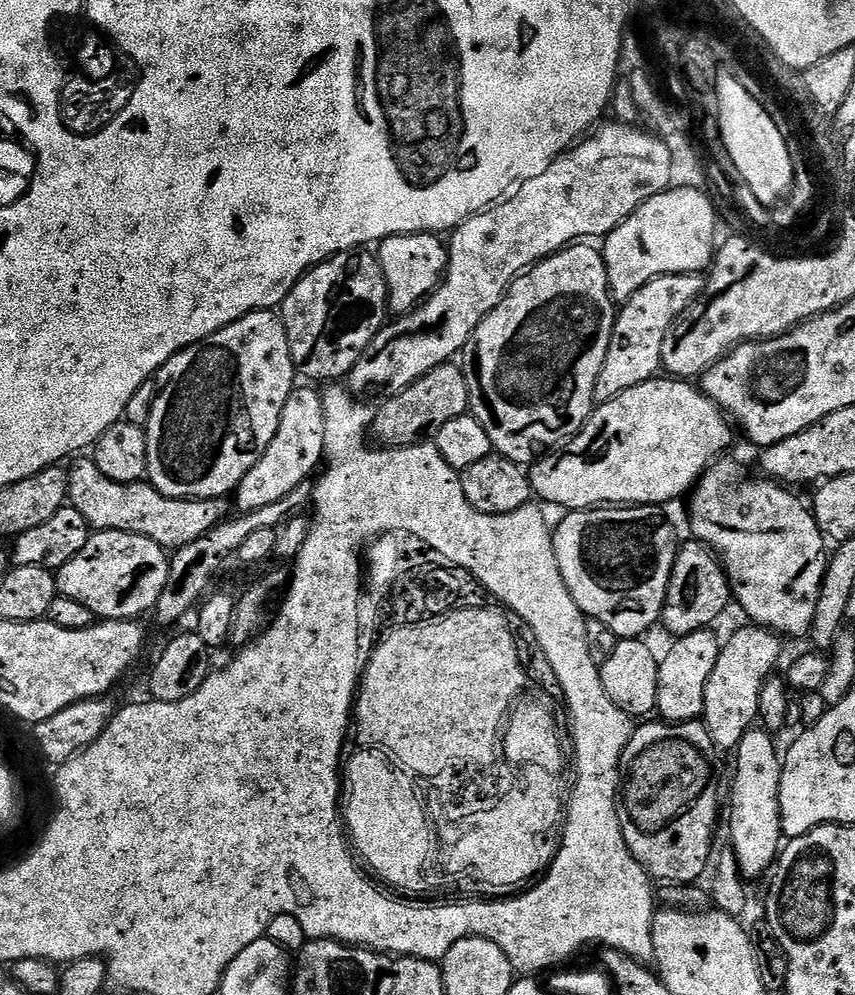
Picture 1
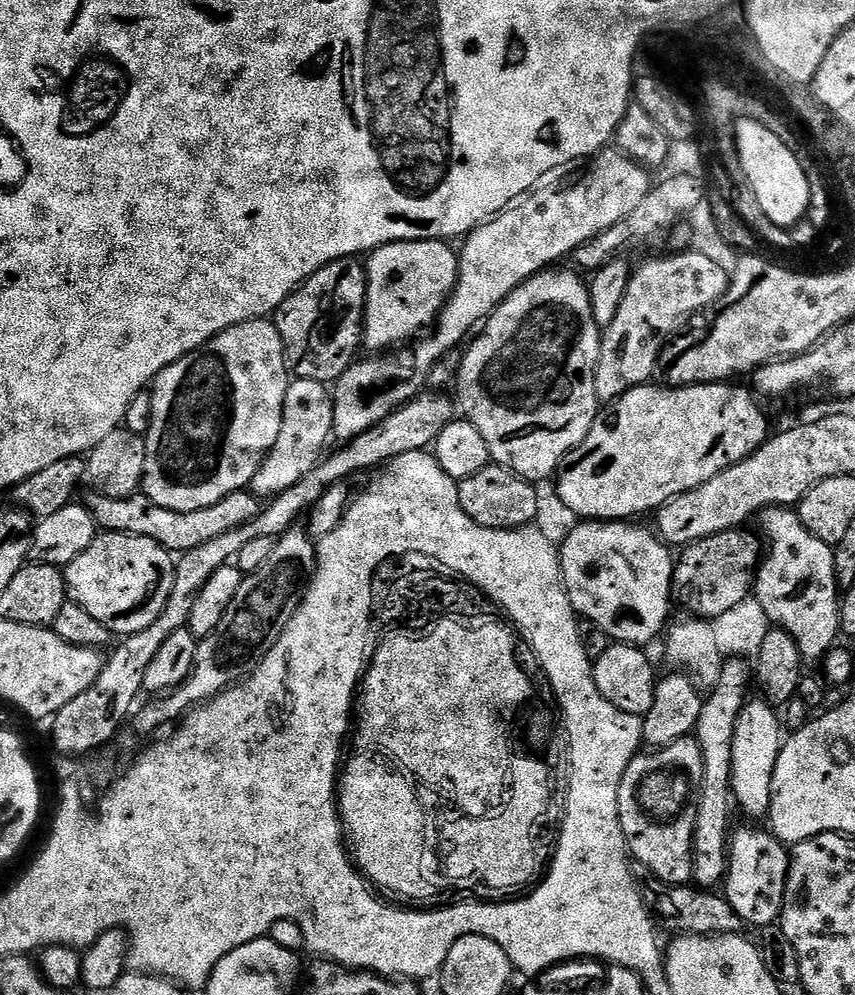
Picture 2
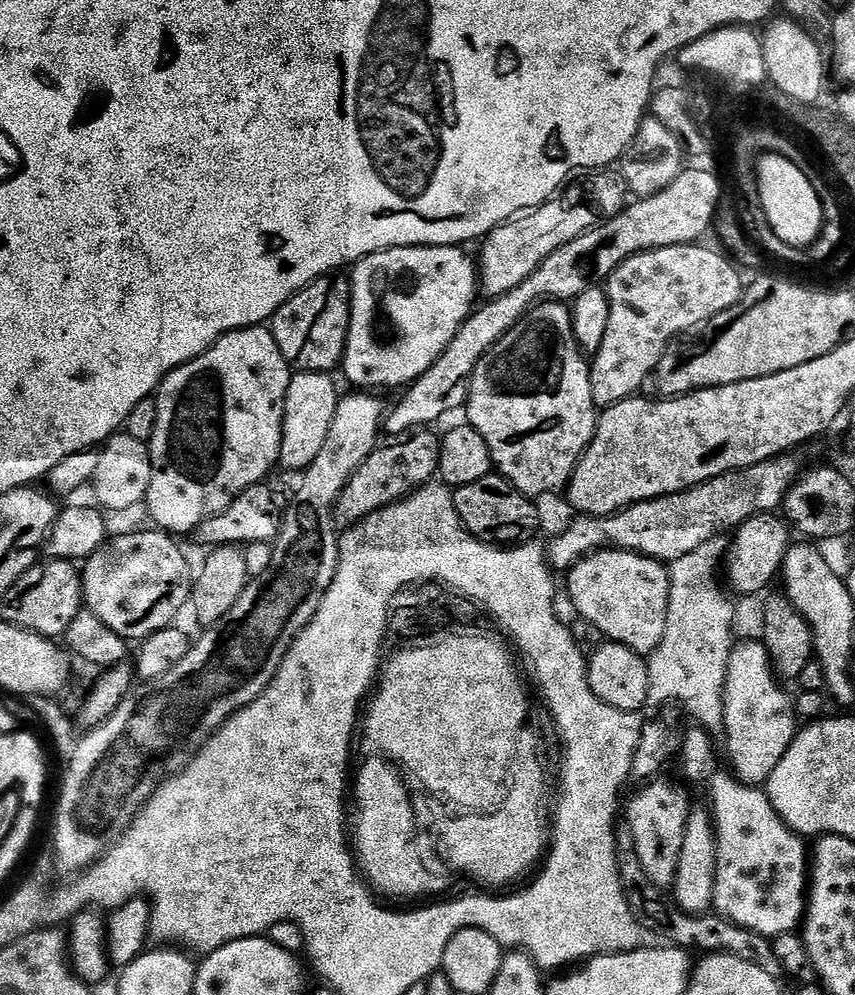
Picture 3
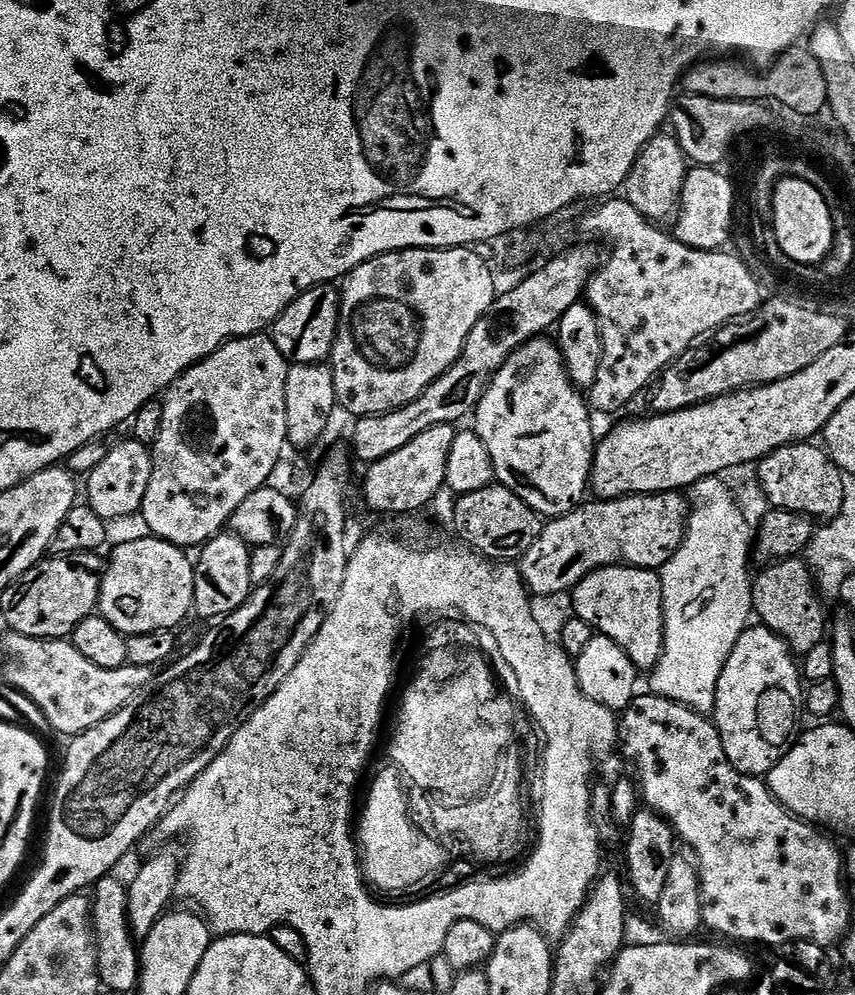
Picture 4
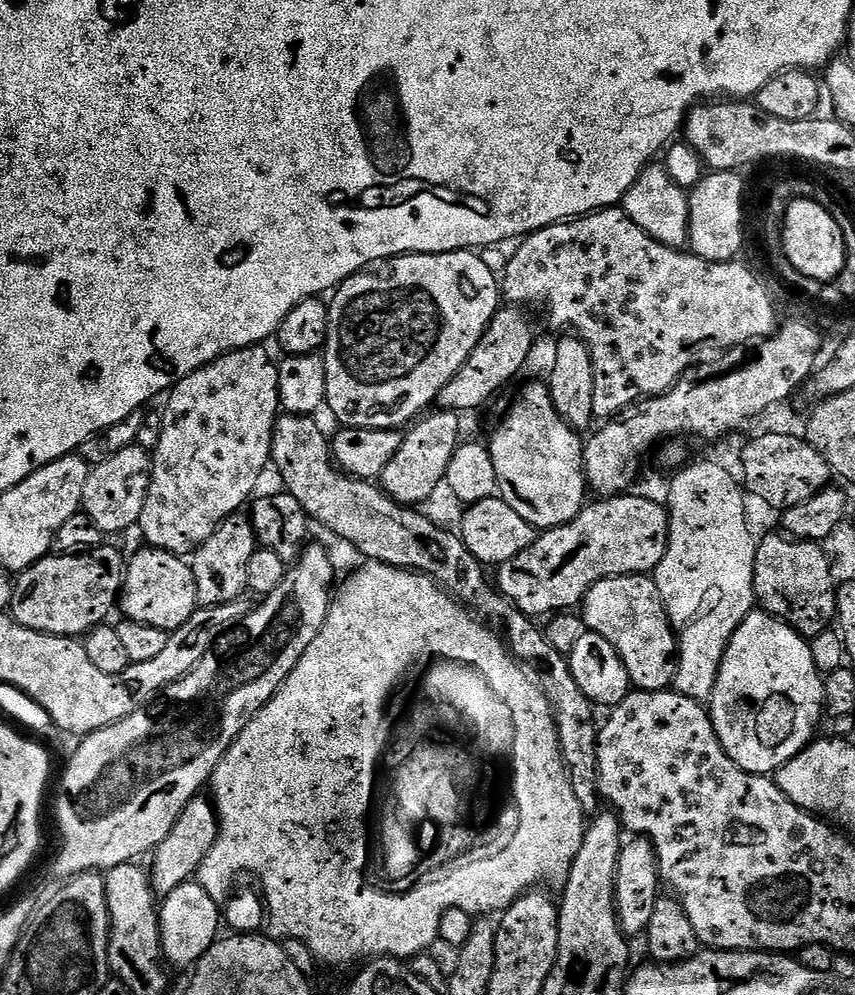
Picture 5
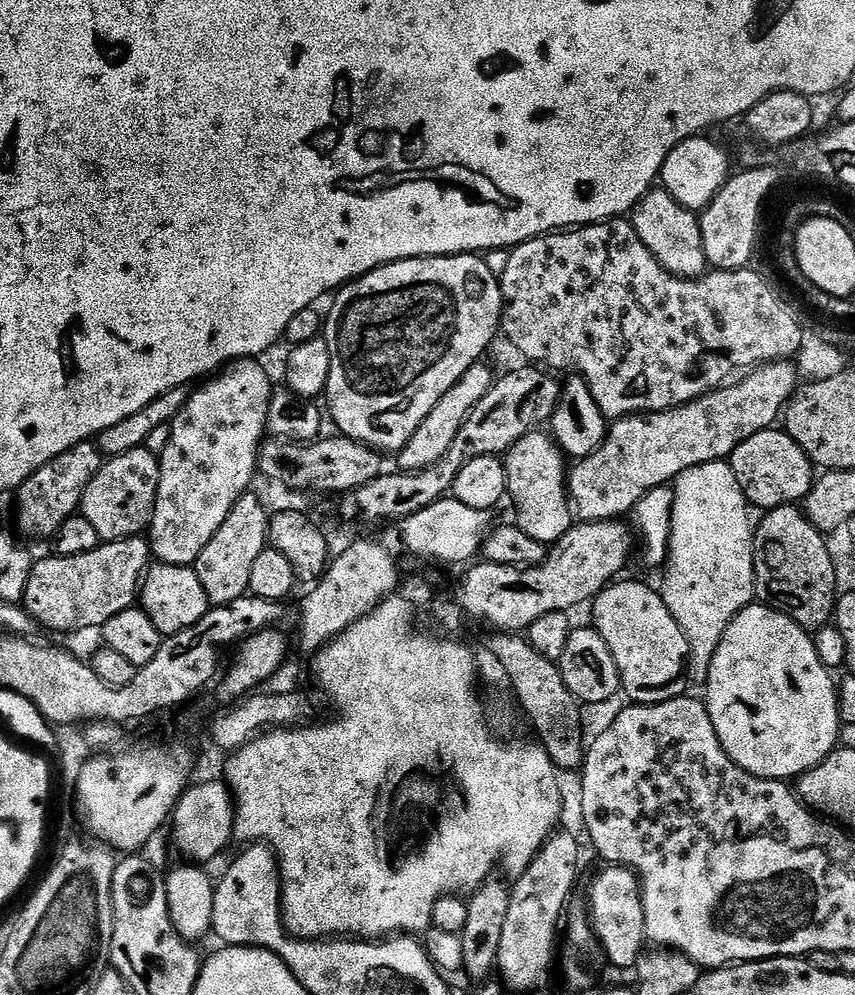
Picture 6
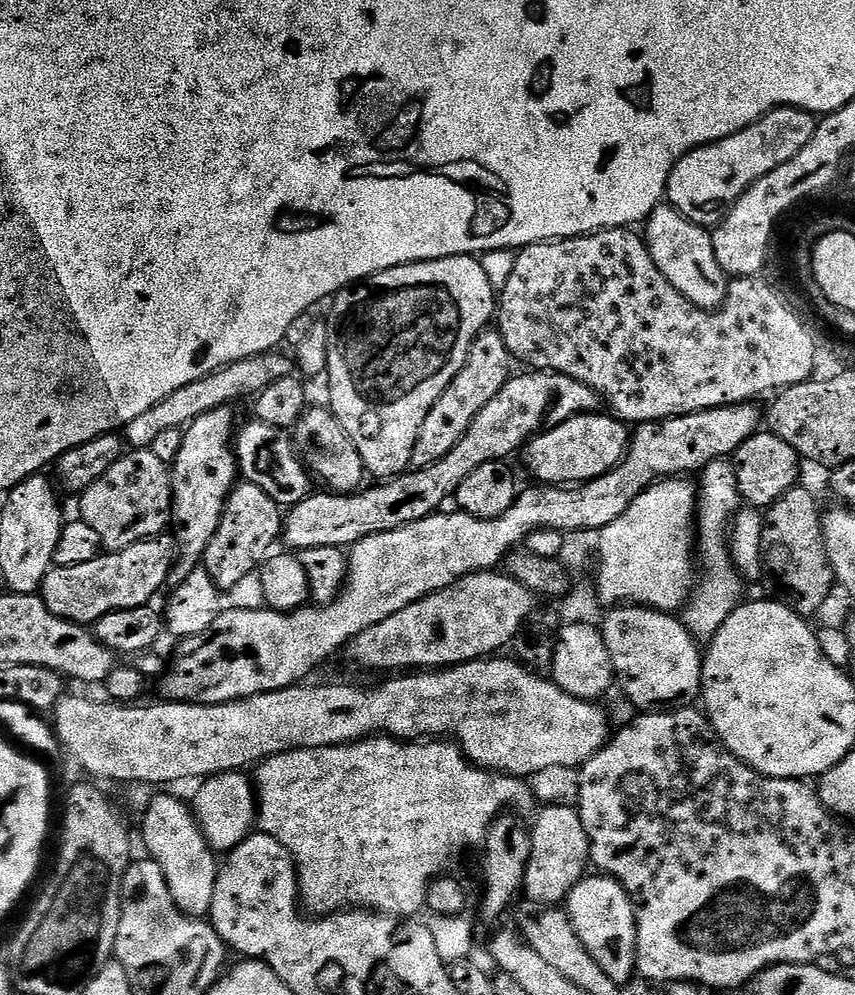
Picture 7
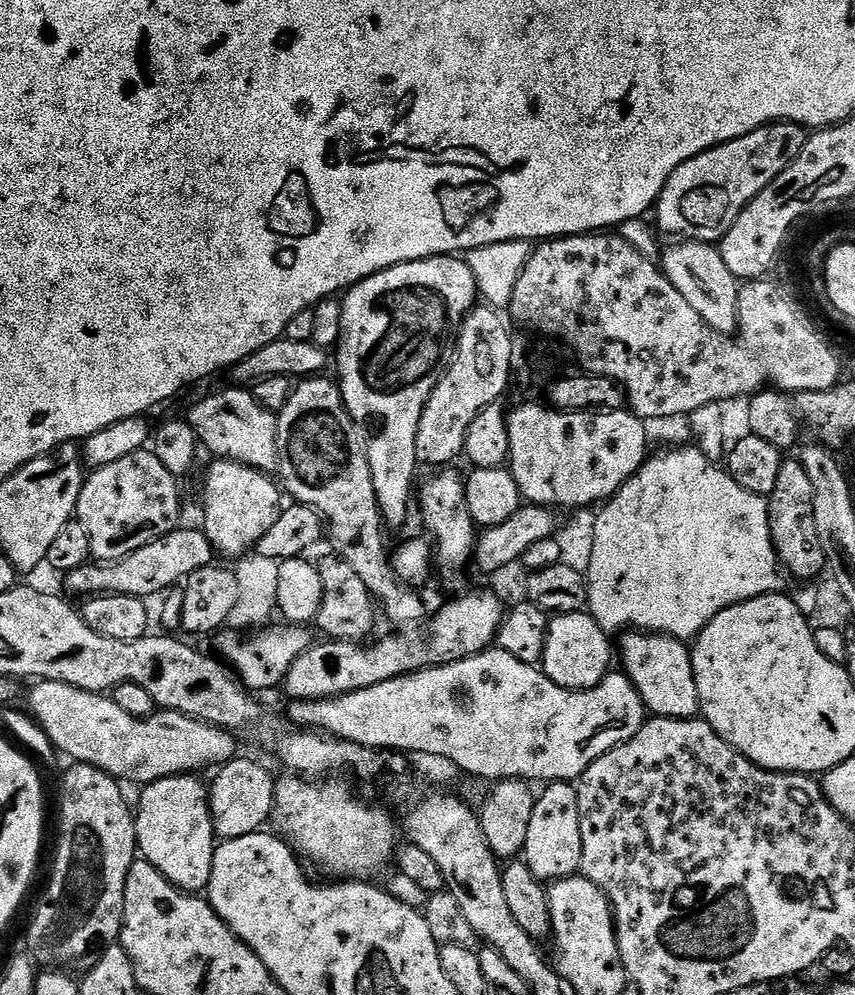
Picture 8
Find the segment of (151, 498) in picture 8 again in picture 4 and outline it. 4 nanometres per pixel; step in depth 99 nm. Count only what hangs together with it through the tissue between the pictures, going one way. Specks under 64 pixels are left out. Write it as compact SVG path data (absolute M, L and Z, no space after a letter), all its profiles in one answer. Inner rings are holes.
M125 438L121 444L113 443L106 458L92 472L87 473L89 508L106 522L124 520L127 516L137 515L146 498L146 486L150 486L152 477L152 454L149 445L131 438Z

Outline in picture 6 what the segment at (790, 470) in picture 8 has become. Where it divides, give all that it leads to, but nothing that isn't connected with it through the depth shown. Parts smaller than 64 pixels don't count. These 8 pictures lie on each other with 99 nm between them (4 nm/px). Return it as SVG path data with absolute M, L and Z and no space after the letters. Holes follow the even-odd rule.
M783 504L777 508L767 509L759 517L754 528L752 545L756 561L754 562L754 574L756 575L756 600L767 608L778 610L786 614L798 626L806 630L825 628L833 623L836 610L836 597L838 595L835 586L834 564L830 558L830 550L827 549L828 541L825 533L820 532L808 520L803 507L794 504Z

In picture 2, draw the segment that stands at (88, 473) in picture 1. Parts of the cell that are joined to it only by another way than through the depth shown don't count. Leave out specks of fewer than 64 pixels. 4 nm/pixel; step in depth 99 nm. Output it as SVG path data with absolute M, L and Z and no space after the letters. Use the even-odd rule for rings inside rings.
M251 490L226 494L222 502L214 502L214 506L202 510L190 510L179 512L178 510L166 510L166 506L158 506L150 502L147 496L137 494L127 496L119 500L92 492L87 497L88 509L97 525L106 532L125 532L142 538L150 538L158 542L167 552L181 554L194 550L194 546L202 546L212 539L226 534L228 530L238 530L238 526L246 526L262 507L261 497L255 496Z

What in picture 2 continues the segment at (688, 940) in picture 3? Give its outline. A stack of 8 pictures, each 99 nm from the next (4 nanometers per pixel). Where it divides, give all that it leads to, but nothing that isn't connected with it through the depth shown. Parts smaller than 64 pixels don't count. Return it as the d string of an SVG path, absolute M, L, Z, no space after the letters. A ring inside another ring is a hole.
M644 874L644 877L641 875L638 883L649 914L663 931L665 928L666 931L672 932L671 934L681 936L721 936L741 931L742 921L738 918L734 906L730 906L727 896L719 891L701 890L688 884L673 886L657 880L651 874Z

